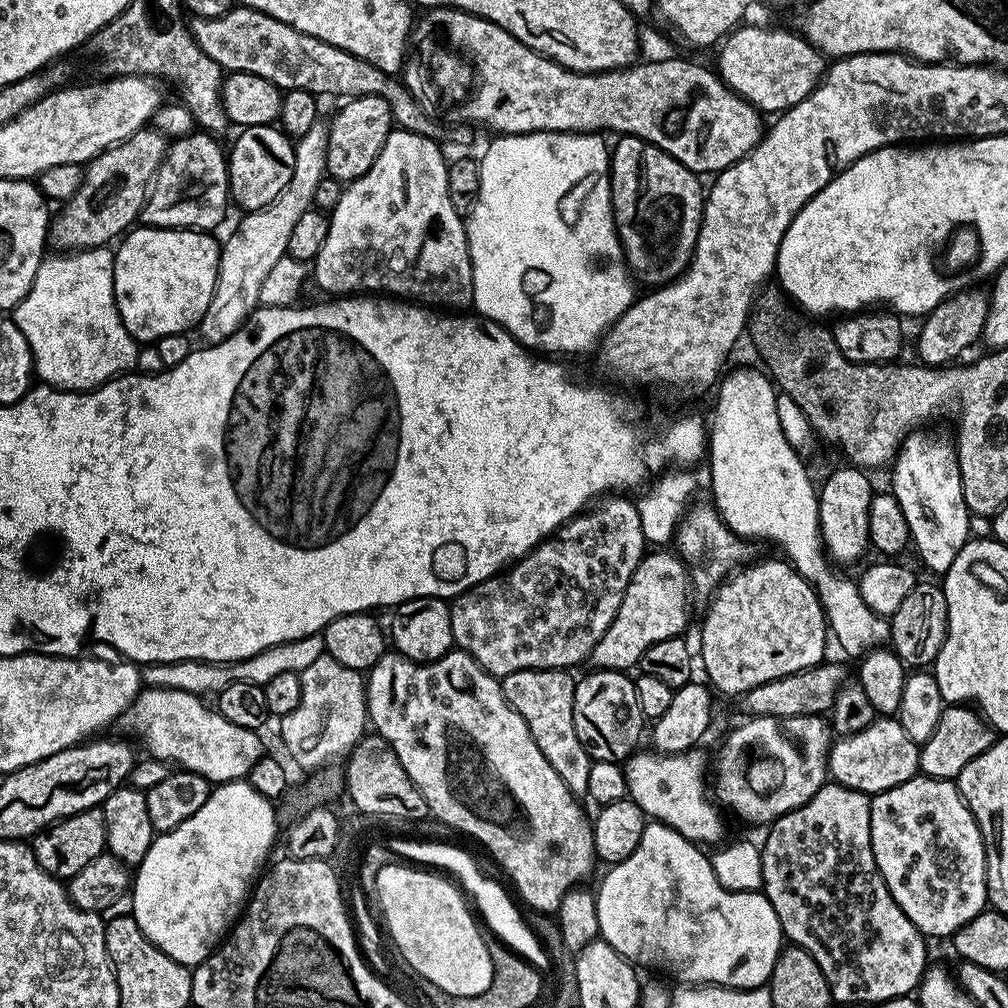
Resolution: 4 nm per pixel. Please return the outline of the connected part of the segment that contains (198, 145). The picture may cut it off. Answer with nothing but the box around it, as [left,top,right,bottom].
[139,130,230,230]

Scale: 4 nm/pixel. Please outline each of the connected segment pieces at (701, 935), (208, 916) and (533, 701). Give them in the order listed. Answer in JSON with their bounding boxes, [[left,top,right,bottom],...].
[[594,822,786,988],[130,779,276,966],[502,669,592,798]]

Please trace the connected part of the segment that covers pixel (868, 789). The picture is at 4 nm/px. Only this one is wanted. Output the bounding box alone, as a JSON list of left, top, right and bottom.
[828,718,920,794]

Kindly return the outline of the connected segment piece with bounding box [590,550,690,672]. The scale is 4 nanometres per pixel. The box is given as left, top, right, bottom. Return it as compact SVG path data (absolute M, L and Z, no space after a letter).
M652 551L640 560L631 582L626 586L622 606L618 606L618 614L614 614L614 622L610 622L606 634L594 646L590 657L593 669L605 672L635 669L642 654L646 654L654 642L674 638L685 631L683 628L688 624L688 596L690 597L686 565L675 551Z

